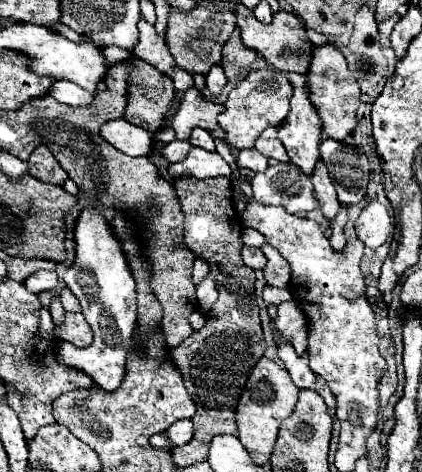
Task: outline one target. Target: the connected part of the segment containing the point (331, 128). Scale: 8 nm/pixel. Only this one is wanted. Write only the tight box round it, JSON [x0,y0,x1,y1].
[307,45,361,141]

